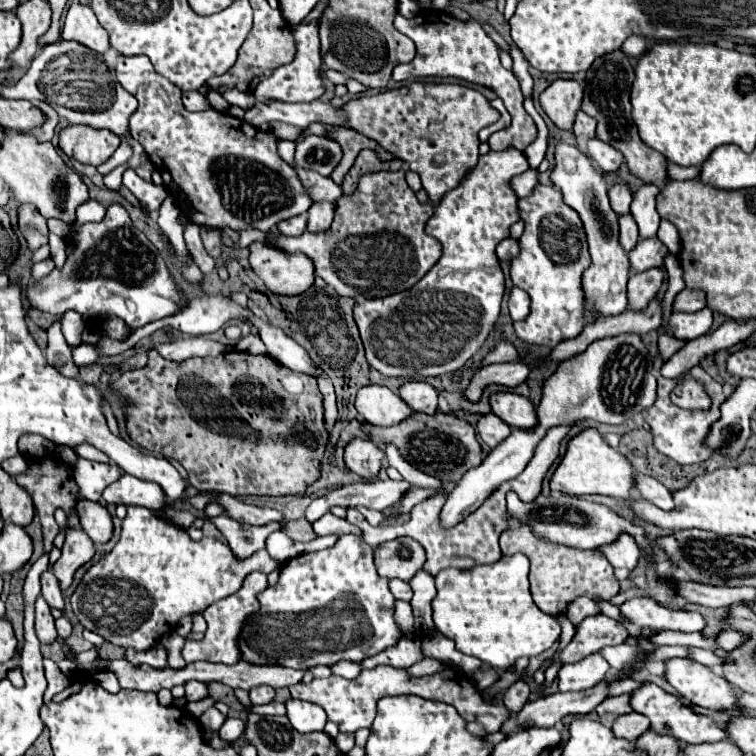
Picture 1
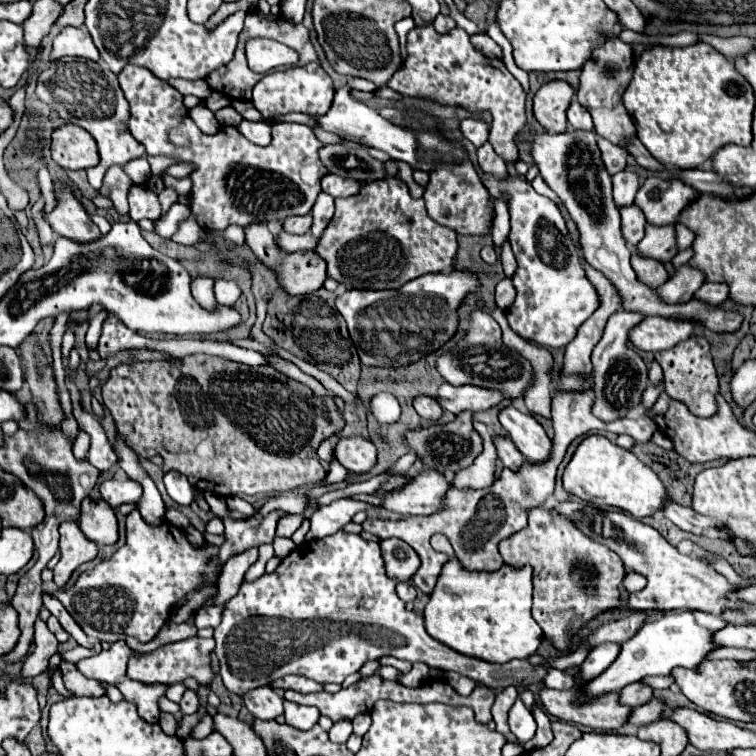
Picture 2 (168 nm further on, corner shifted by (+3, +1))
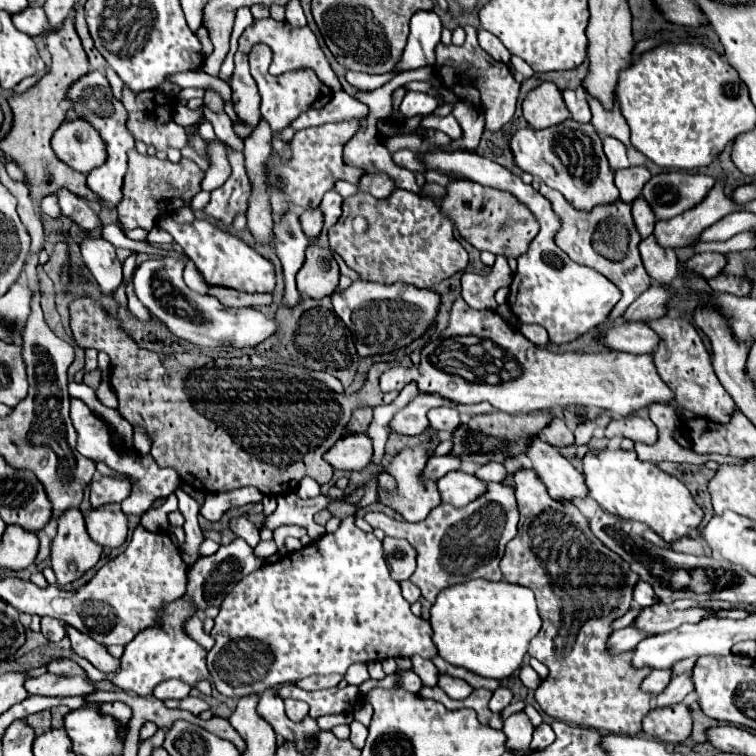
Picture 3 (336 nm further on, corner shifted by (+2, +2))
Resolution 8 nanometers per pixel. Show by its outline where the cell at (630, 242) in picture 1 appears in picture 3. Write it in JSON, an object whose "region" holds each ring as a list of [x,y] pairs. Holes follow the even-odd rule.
{"region":[[[637,197],[637,199],[633,201],[633,219],[635,219],[637,231],[641,233],[643,239],[653,233],[653,227],[655,227],[657,217],[653,215],[651,207],[647,205],[647,201],[645,201],[643,197]]]}

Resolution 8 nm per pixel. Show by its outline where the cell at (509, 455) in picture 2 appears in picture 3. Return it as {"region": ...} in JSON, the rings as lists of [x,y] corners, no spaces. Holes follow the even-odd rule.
{"region":[[[517,471],[513,479],[517,509],[521,515],[519,533],[507,545],[499,567],[507,583],[529,587],[535,593],[539,615],[543,619],[541,631],[529,645],[529,655],[539,659],[549,669],[549,675],[535,691],[535,701],[553,719],[591,727],[597,731],[637,735],[641,733],[641,719],[653,707],[653,695],[641,691],[641,681],[649,675],[651,669],[631,669],[633,651],[611,655],[607,649],[607,639],[613,633],[611,623],[629,611],[639,575],[633,573],[621,557],[615,557],[611,549],[597,541],[589,529],[589,521],[575,505],[553,501],[547,493],[547,487],[533,471]]]}

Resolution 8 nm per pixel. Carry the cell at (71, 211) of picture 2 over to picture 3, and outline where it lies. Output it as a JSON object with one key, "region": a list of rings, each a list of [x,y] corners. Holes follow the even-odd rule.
{"region":[[[85,235],[81,243],[81,255],[103,293],[115,291],[121,285],[121,263],[115,255],[115,247],[109,241],[105,241],[103,237]]]}

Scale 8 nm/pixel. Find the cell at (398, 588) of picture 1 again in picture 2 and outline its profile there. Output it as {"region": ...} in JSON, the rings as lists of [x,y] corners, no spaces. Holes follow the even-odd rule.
{"region":[[[398,582],[396,584],[396,594],[398,594],[400,600],[410,602],[410,600],[416,598],[416,588],[412,584],[408,584],[408,582]]]}

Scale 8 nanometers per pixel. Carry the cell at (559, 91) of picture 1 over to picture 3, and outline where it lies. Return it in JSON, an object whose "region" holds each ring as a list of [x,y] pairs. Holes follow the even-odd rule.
{"region":[[[541,83],[531,89],[523,101],[523,117],[535,129],[547,129],[569,117],[561,91],[553,83]]]}

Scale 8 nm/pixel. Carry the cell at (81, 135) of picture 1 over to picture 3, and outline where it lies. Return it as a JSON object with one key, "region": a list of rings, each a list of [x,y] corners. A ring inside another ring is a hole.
{"region":[[[83,119],[65,121],[51,137],[51,147],[55,155],[79,173],[89,173],[91,169],[103,165],[107,159],[107,149],[103,149],[103,139]]]}

